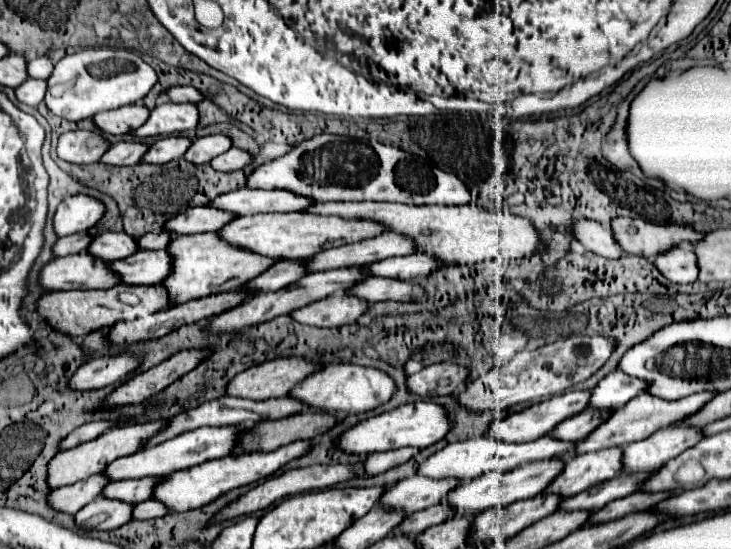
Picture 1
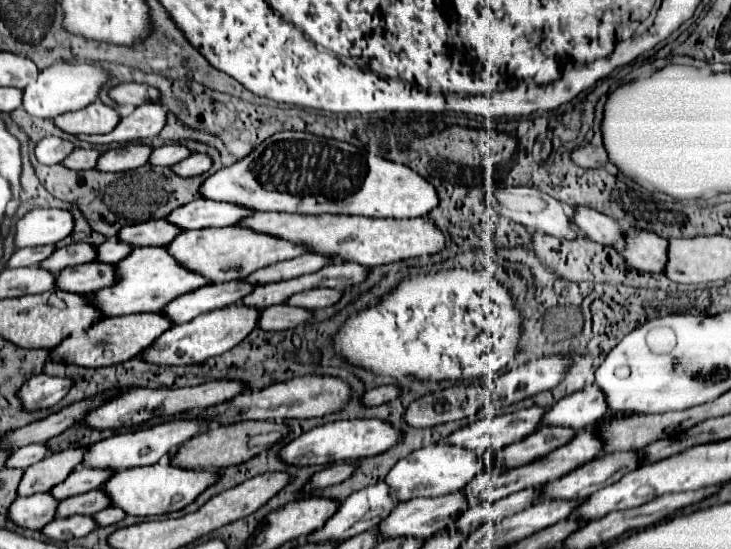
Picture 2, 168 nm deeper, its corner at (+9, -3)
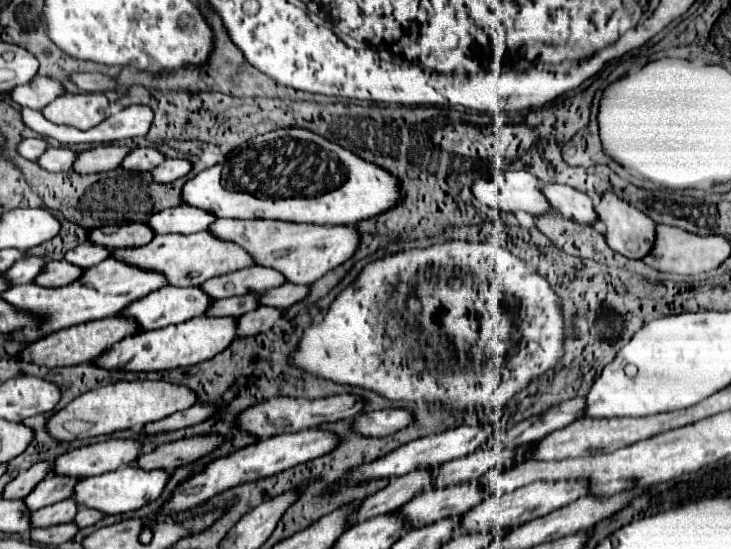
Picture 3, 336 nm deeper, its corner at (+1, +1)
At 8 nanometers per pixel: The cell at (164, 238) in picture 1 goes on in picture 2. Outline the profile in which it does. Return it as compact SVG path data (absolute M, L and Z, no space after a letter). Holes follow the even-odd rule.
M105 240L101 246L97 246L97 262L105 262L105 264L117 264L121 258L125 258L125 254L129 254L129 246L119 242L119 240Z

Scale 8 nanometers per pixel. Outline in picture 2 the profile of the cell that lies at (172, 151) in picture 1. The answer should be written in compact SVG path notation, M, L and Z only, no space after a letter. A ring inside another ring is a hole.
M129 144L129 146L113 148L113 150L107 150L101 154L95 168L101 172L133 170L133 168L139 168L147 162L151 150L153 150L151 146L143 146L143 144Z

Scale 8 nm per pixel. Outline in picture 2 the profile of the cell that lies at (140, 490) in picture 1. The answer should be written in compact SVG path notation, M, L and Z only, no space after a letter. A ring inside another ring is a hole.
M97 488L97 490L91 490L91 492L61 500L59 506L57 506L55 518L69 518L69 516L75 516L75 514L83 514L83 516L91 514L93 516L95 512L99 512L107 506L109 506L107 494Z

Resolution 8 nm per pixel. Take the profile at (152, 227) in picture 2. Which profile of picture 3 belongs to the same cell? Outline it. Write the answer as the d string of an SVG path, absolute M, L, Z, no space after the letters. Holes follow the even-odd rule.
M143 222L119 224L119 226L101 226L89 232L93 244L101 244L107 248L139 248L149 244L155 234L153 228Z

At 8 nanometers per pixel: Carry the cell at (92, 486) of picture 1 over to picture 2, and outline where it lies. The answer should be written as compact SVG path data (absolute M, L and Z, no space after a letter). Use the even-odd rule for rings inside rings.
M47 492L33 494L27 498L15 498L13 504L9 506L9 520L21 528L41 530L55 518L57 504L59 500L55 500Z

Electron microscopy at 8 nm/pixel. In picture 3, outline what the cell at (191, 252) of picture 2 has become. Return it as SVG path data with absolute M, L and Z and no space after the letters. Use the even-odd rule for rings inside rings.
M195 232L195 234L157 234L153 242L141 248L129 248L129 250L113 250L115 258L133 262L141 268L157 270L163 272L169 278L171 286L201 286L209 278L223 276L241 268L249 268L255 264L253 256L243 250L237 242L217 238L215 234L205 232Z

